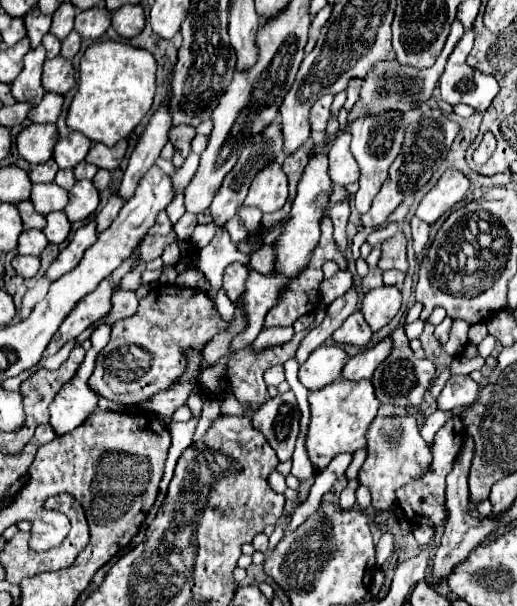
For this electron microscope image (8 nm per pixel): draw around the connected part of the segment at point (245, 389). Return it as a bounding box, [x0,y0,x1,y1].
[226,333,304,409]

